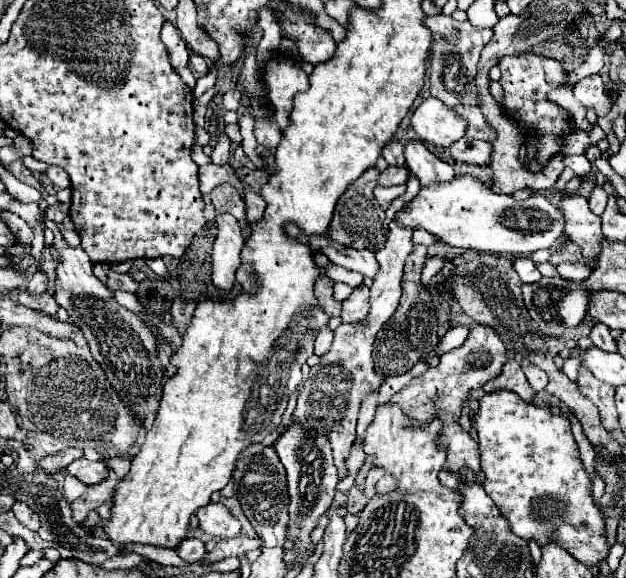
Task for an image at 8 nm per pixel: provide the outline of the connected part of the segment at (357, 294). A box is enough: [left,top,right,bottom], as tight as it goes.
[341,285,369,323]

